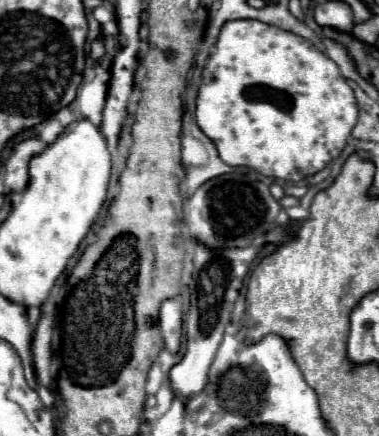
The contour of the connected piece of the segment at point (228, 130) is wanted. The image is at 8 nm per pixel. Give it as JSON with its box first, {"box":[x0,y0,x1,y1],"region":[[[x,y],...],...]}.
{"box":[195,20,357,182],"region":[[[231,20],[223,24],[215,50],[203,68],[195,104],[199,130],[211,138],[225,164],[247,166],[263,176],[291,182],[313,176],[333,162],[343,152],[357,124],[355,96],[337,64],[309,40],[259,20]]]}

